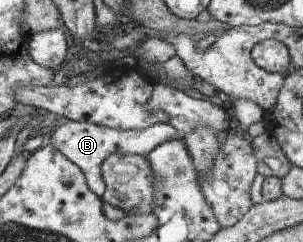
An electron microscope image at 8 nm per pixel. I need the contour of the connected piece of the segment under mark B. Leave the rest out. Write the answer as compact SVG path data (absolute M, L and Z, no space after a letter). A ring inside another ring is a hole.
M68 121L57 128L51 137L51 146L54 146L65 158L68 158L75 166L79 167L85 175L88 187L98 197L102 197L106 184L102 179L101 163L111 153L133 153L134 155L148 155L154 148L171 139L184 140L175 127L167 123L155 123L146 129L121 130L96 125L85 121Z

